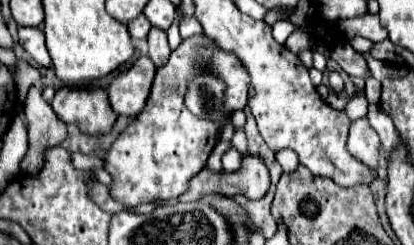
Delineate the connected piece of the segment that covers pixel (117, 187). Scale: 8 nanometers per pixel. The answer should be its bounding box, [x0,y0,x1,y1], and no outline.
[105,37,249,207]

